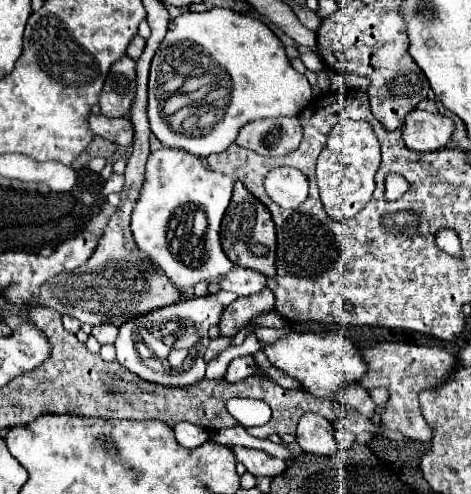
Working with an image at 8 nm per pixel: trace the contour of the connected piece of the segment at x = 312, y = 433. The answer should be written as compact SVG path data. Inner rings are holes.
M305 413L299 419L297 441L303 451L317 455L331 455L337 451L337 443L333 437L333 423L317 413Z

